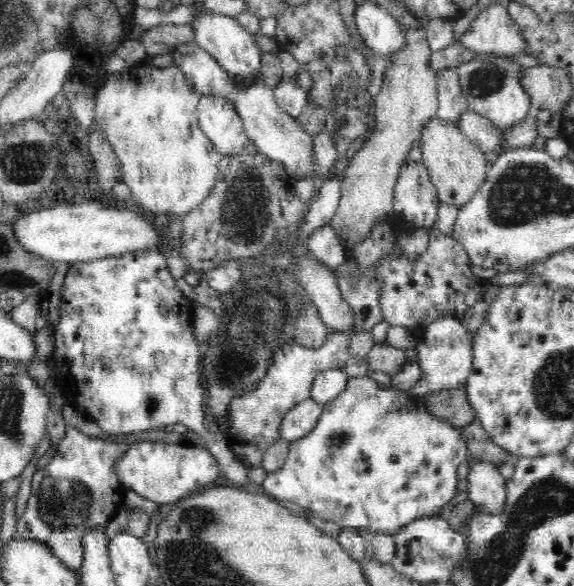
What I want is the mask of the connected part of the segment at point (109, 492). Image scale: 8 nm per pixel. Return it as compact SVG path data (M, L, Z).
M72 426L67 428L64 438L57 444L51 444L50 448L55 451L55 454L46 467L37 470L32 478L30 499L20 519L21 528L17 536L43 543L66 567L79 570L84 561L84 544L82 544L84 535L100 525L107 525L110 518L123 505L124 497L126 497L124 493L127 490L118 480L118 474L114 472L114 463L133 446L131 443L94 439Z

